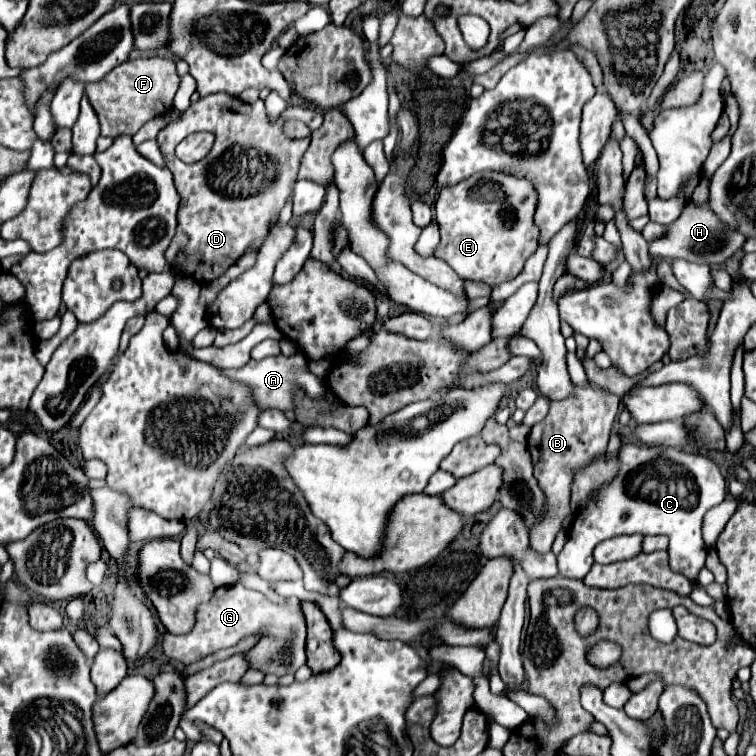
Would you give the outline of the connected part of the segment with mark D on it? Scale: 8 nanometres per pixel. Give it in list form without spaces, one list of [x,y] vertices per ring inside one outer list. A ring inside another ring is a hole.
[[[218,92],[214,96],[200,98],[190,104],[186,112],[158,134],[158,144],[164,160],[174,174],[174,184],[180,194],[178,230],[168,250],[168,260],[174,262],[178,250],[188,256],[186,274],[194,280],[214,280],[222,276],[246,250],[246,246],[268,234],[274,220],[278,220],[284,204],[292,196],[298,180],[300,160],[310,144],[310,136],[302,140],[290,140],[282,134],[286,118],[300,118],[316,130],[322,126],[322,110],[310,110],[302,106],[288,106],[278,120],[268,120],[264,100],[246,104],[236,96]],[[208,130],[216,134],[212,152],[196,162],[184,164],[176,158],[174,148],[186,136]]]

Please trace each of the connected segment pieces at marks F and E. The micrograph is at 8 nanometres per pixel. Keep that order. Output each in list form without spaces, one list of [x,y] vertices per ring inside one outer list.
[[[136,58],[126,60],[116,66],[110,74],[102,78],[102,82],[94,82],[86,86],[86,96],[92,102],[92,108],[98,114],[102,136],[97,140],[96,151],[103,152],[109,148],[113,139],[122,134],[134,136],[138,128],[142,128],[154,116],[162,116],[172,108],[172,98],[178,90],[178,74],[176,64],[170,58]]]
[[[478,172],[454,186],[440,190],[436,200],[436,222],[440,226],[440,248],[438,258],[446,260],[454,272],[464,280],[480,280],[490,286],[498,286],[506,280],[512,280],[524,266],[530,254],[538,248],[538,228],[534,224],[534,212],[538,206],[538,192],[534,184],[526,178],[506,176],[500,172]]]

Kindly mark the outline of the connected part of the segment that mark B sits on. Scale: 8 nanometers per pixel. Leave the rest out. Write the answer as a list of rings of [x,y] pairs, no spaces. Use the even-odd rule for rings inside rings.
[[[576,386],[574,396],[570,400],[552,402],[548,416],[532,426],[532,432],[528,436],[528,450],[532,454],[534,478],[538,480],[538,486],[542,488],[546,500],[542,516],[530,528],[532,552],[536,554],[552,552],[556,534],[564,530],[564,520],[572,514],[570,484],[574,480],[574,472],[582,470],[582,466],[586,468],[590,462],[594,462],[606,452],[608,436],[616,420],[618,408],[620,408],[620,400],[616,396],[596,390],[594,386],[586,386],[586,388]]]

